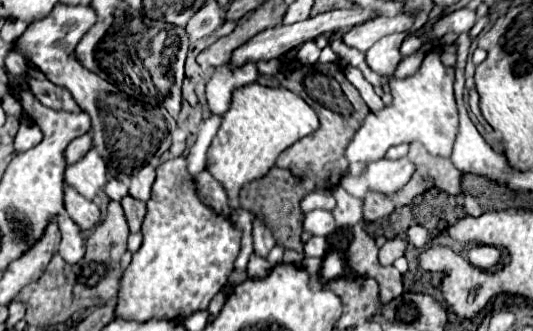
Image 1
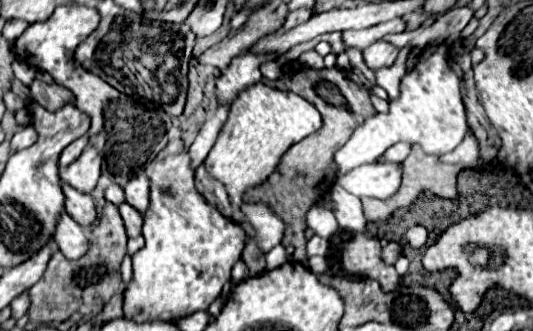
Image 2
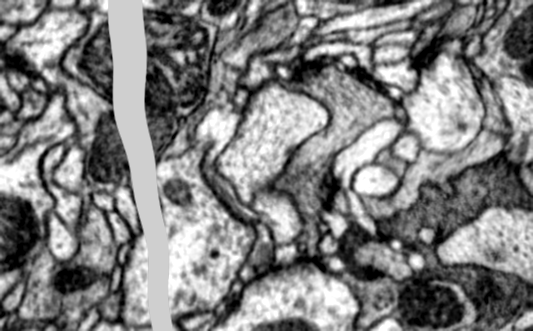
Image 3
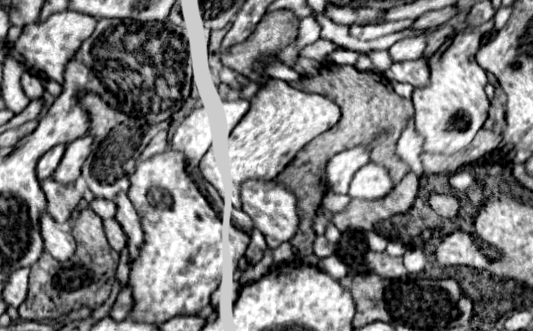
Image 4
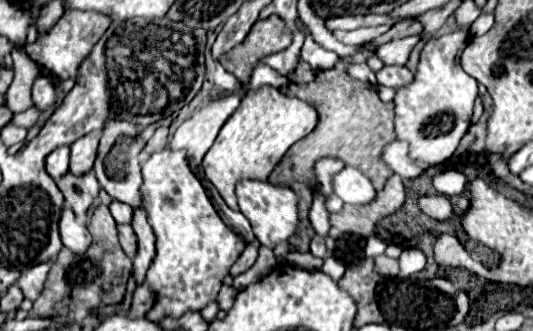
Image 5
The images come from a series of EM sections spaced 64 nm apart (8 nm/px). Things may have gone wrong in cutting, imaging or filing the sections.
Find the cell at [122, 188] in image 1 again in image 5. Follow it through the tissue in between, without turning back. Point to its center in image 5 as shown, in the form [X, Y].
[123, 214]

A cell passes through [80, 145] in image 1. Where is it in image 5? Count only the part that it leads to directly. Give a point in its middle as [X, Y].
[57, 164]

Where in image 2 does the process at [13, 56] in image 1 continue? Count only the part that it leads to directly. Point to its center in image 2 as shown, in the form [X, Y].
[26, 75]

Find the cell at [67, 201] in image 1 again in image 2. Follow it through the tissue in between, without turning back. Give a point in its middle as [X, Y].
[81, 207]

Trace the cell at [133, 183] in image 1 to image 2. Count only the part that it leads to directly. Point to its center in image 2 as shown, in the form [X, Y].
[137, 193]

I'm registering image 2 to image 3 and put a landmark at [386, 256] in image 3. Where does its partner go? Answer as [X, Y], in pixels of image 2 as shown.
[374, 258]

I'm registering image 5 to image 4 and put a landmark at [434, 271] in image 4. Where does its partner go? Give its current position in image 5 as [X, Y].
[427, 273]

